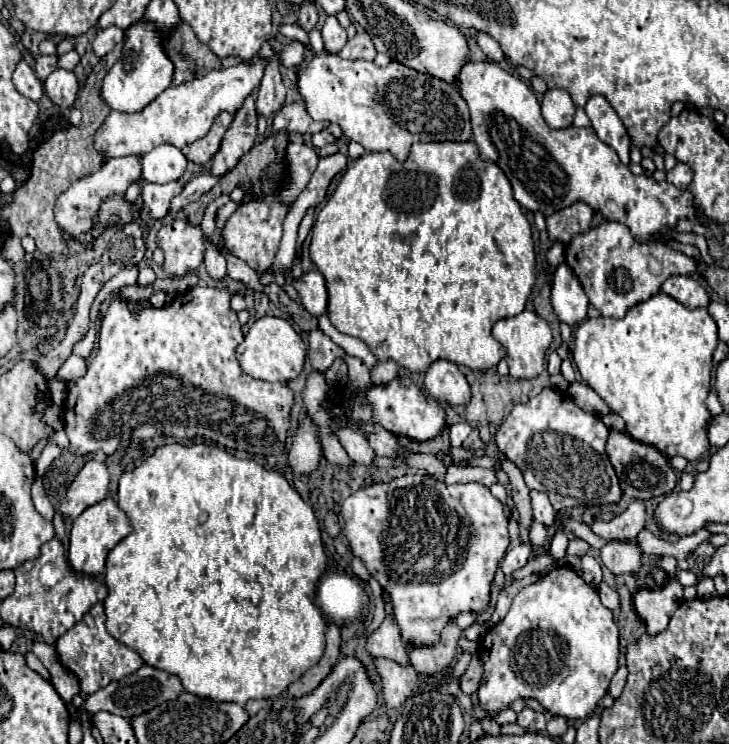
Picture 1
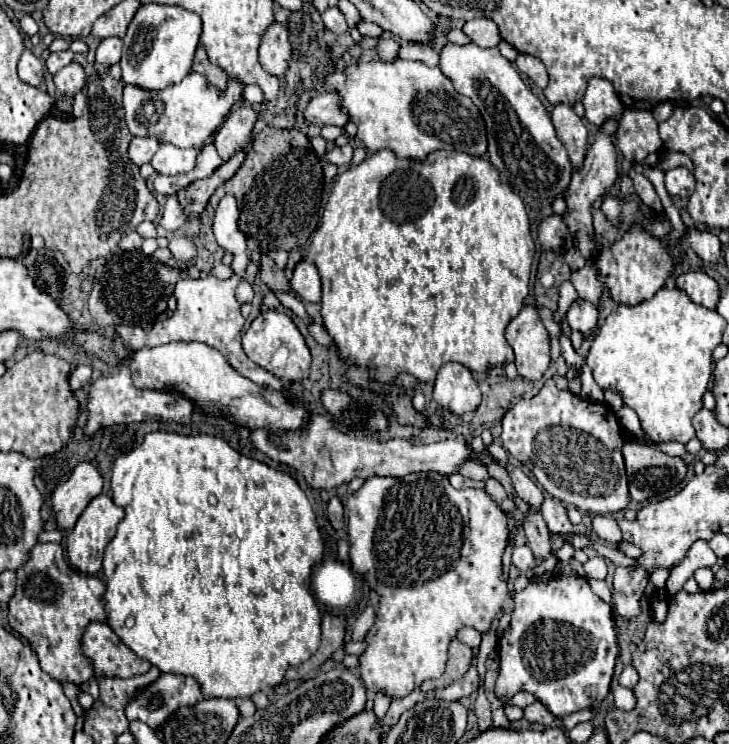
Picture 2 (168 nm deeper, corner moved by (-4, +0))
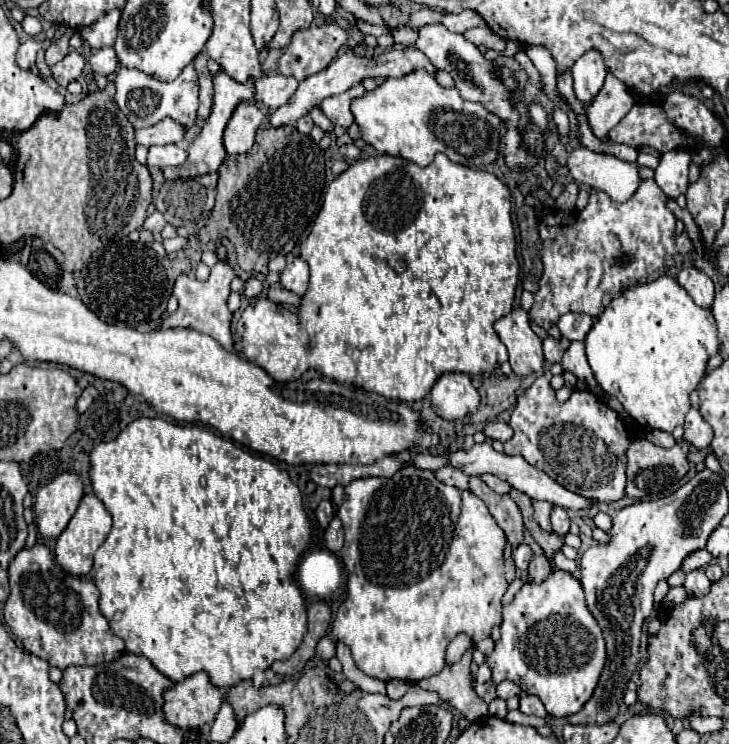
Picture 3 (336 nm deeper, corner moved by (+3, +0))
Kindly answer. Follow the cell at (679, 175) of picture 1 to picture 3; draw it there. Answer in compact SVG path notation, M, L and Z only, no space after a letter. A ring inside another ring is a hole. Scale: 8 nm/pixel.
M671 150L661 156L661 162L655 170L655 182L665 192L667 198L677 198L687 192L689 180L687 180L687 166L691 162L691 156L687 150Z

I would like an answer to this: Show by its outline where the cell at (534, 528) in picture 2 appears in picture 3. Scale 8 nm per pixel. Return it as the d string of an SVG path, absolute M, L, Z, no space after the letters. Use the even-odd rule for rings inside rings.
M533 554L533 560L529 564L529 576L533 582L543 582L553 572L553 566L545 558L545 554Z

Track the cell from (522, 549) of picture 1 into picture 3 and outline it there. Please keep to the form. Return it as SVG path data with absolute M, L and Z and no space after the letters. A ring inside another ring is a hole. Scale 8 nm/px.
M519 544L517 548L511 550L511 556L513 556L513 562L515 562L517 570L519 572L525 572L527 566L529 566L529 560L533 556L533 552L531 552L531 548L527 544Z

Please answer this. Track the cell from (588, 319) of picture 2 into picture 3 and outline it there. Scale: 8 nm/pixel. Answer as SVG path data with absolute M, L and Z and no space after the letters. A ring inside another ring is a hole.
M565 314L559 318L557 322L561 336L567 340L585 340L587 332L593 326L593 318L587 314Z

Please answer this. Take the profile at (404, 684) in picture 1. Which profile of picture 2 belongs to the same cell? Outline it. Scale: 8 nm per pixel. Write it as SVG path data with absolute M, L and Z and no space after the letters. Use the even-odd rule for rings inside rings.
M414 472L402 478L382 478L372 476L368 478L360 490L348 496L346 502L346 516L348 516L348 540L350 540L350 562L352 570L362 574L366 584L380 596L374 626L366 634L366 650L360 656L360 676L368 690L372 692L388 692L392 698L402 698L418 688L426 678L440 678L444 674L446 658L448 658L448 644L456 638L456 632L464 626L476 628L478 632L488 632L494 618L500 618L506 612L514 610L514 600L508 592L508 584L502 576L502 554L508 544L508 516L496 506L496 502L484 492L476 488L456 490L450 486L448 478L438 472Z

